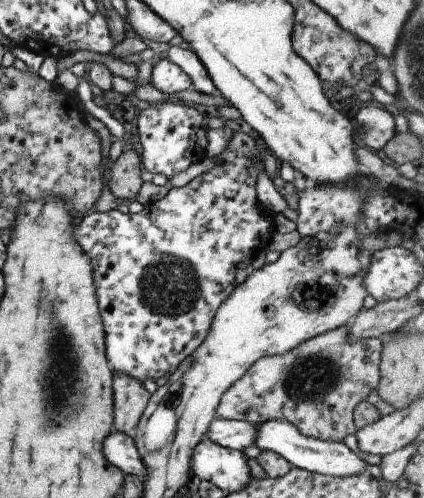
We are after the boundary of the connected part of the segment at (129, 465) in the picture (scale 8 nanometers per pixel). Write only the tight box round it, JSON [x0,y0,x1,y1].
[103,431,145,477]

